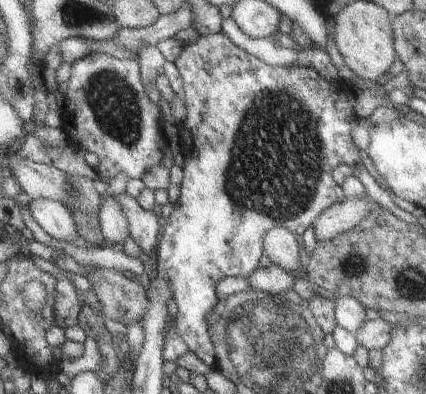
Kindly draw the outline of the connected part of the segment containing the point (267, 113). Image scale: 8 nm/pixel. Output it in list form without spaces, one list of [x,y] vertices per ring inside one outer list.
[[[199,35],[198,39],[189,44],[181,46],[181,51],[174,60],[175,67],[179,72],[183,93],[180,95],[185,106],[185,119],[177,126],[178,139],[180,140],[180,155],[183,158],[182,172],[183,178],[179,185],[179,197],[172,204],[173,211],[165,221],[162,221],[160,233],[157,241],[157,254],[155,255],[156,272],[163,275],[168,281],[171,289],[171,300],[175,303],[175,316],[171,319],[171,327],[179,339],[193,355],[197,356],[207,367],[213,368],[215,364],[215,352],[213,344],[207,333],[207,321],[205,315],[215,307],[217,297],[215,297],[215,285],[223,277],[249,277],[258,268],[257,262],[263,253],[261,242],[263,233],[268,229],[283,228],[299,238],[305,229],[311,226],[312,221],[334,203],[343,201],[344,195],[339,184],[335,184],[331,179],[331,170],[339,163],[353,165],[358,169],[364,169],[361,157],[351,141],[351,124],[361,117],[356,114],[354,99],[355,91],[349,91],[347,87],[339,85],[334,81],[323,79],[311,65],[294,64],[291,66],[270,66],[255,56],[237,47],[231,41],[213,41],[213,35]]]

